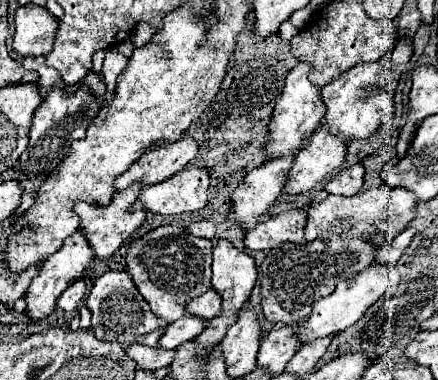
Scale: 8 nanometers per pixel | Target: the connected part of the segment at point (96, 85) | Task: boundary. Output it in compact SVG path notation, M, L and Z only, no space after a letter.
M88 72L88 74L86 74L86 78L84 78L80 84L76 84L76 86L64 86L64 88L66 88L68 92L74 92L74 90L76 90L76 88L80 88L82 84L86 84L86 86L88 86L88 88L98 96L98 98L100 98L100 96L104 96L106 86L104 86L102 78L100 78L100 76L96 76L94 72Z

